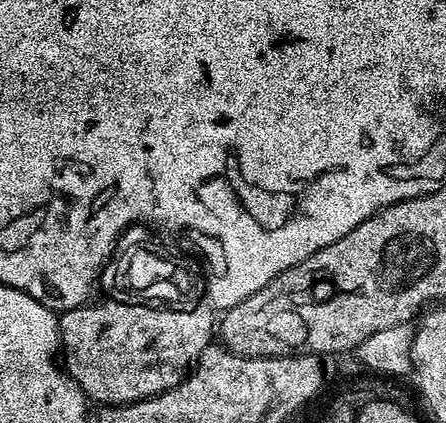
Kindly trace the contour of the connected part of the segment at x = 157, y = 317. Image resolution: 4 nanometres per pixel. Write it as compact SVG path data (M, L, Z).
M112 299L93 304L64 310L57 323L64 366L93 403L129 405L175 387L215 337L215 313L205 303L192 309L156 309Z

